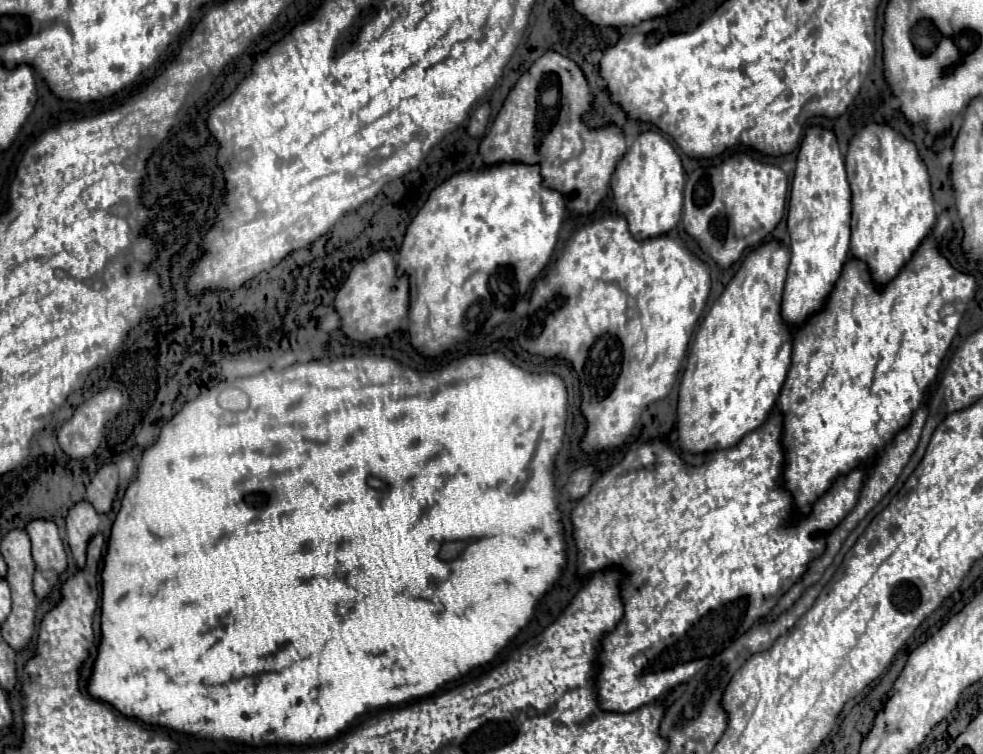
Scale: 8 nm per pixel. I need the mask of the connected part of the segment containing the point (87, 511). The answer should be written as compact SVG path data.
M78 501L70 507L66 515L66 541L70 545L70 551L78 563L78 567L84 567L86 561L86 545L90 537L98 531L100 515L88 501Z

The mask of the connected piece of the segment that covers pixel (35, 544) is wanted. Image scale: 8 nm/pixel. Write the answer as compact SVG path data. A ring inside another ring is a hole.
M34 519L26 525L26 531L32 541L32 557L36 563L34 573L34 591L36 597L46 597L52 585L58 581L60 573L66 569L66 551L54 521Z

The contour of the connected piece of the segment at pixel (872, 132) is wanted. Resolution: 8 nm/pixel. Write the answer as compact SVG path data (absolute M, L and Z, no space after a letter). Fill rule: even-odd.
M878 123L866 125L850 141L846 173L852 189L850 257L864 261L872 281L882 289L912 259L912 253L926 241L936 223L928 173L916 145Z

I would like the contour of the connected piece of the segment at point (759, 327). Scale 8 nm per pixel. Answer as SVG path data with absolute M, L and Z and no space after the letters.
M764 243L754 249L740 265L734 279L728 283L724 293L712 305L710 313L704 317L694 345L688 355L688 365L682 373L678 389L678 443L686 453L712 453L716 449L728 449L738 445L740 439L758 429L768 413L772 413L778 399L780 387L786 379L790 367L792 333L780 317L780 303L786 279L790 251L778 243Z

